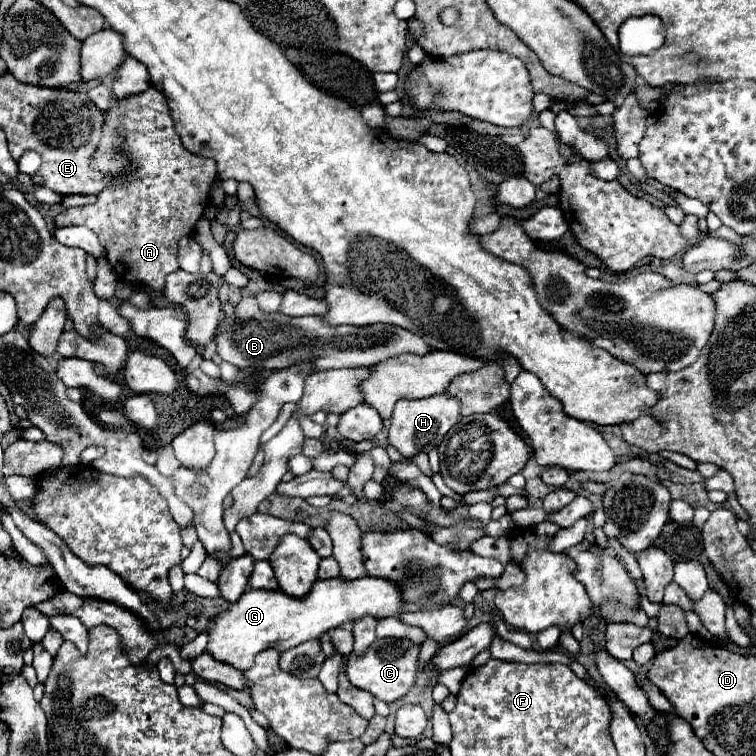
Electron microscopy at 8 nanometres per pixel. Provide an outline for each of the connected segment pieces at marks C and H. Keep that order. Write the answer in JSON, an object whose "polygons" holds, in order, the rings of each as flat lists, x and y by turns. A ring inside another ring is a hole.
{"polygons":[[[376,639,366,653,350,655,346,663,346,677,348,681,364,691,370,691,374,697,384,699,388,703,400,699,410,691,416,679,416,663,418,663,420,645,412,645,404,639]],[[432,395,426,399,400,399,392,413,392,423,388,431,388,443,392,443,406,459,412,459,418,453,428,453,438,447,444,435,460,421,460,403,448,395]]]}

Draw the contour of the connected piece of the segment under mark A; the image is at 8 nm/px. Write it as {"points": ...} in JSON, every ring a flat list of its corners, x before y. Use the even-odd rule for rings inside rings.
{"points":[[150,87,146,93,130,97,128,101,118,101,106,113,104,135,100,141,100,149,92,159,92,167,108,173,120,173,120,181,104,189,94,205,70,207,54,217,54,223,60,227,84,225,92,229,100,237,100,243,106,249,106,257,116,269,120,281,142,281,160,291,164,287,166,275,178,271,178,241,194,231,194,223,202,217,204,207,208,205,210,185,216,177,216,161,184,149,178,133,174,131,174,121,170,117,166,97]]}

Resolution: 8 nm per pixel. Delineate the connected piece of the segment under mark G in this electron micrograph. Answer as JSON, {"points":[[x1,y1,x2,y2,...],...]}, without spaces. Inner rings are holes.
{"points":[[364,577,364,579,356,579,356,581,344,581,344,579,336,579,336,581,316,581,310,595,304,599,294,599,288,597,284,591,280,593,268,593,268,591,260,591,260,589,250,589,246,591,238,603,230,605,226,611,218,613,216,617,212,617,208,621,208,645,206,645,206,653,212,655,216,661,234,665,240,671,246,671,254,665,254,657,260,651,266,649,278,649,278,651,288,651,304,641,310,639,318,639,322,633,340,627,346,621,354,621,366,613,384,619,384,617,398,617,402,613,404,607,404,599,400,597,400,589,396,583,392,581,384,581,384,579,376,579,376,577]]}

